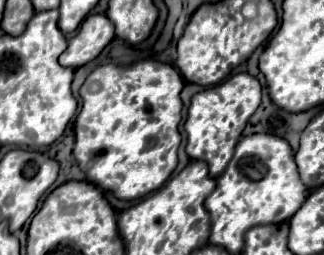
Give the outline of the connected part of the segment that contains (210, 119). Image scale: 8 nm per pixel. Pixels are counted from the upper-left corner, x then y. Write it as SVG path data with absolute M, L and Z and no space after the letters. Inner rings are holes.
M236 72L228 76L224 82L198 92L190 102L184 124L188 134L186 144L188 156L194 160L204 160L208 164L212 178L222 174L222 170L226 168L226 164L234 154L234 146L248 118L254 114L258 104L260 104L260 82L256 76L250 76L248 72Z

